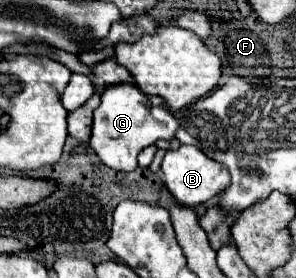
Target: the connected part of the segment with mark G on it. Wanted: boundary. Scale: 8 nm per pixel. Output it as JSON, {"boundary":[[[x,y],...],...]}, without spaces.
{"boundary":[[[127,82],[127,84],[107,86],[107,90],[101,94],[101,104],[93,120],[93,132],[89,144],[103,164],[107,164],[113,170],[131,172],[139,166],[137,156],[145,146],[155,144],[157,140],[171,142],[175,140],[177,130],[179,130],[179,122],[167,108],[151,106],[147,96],[135,84]]]}

